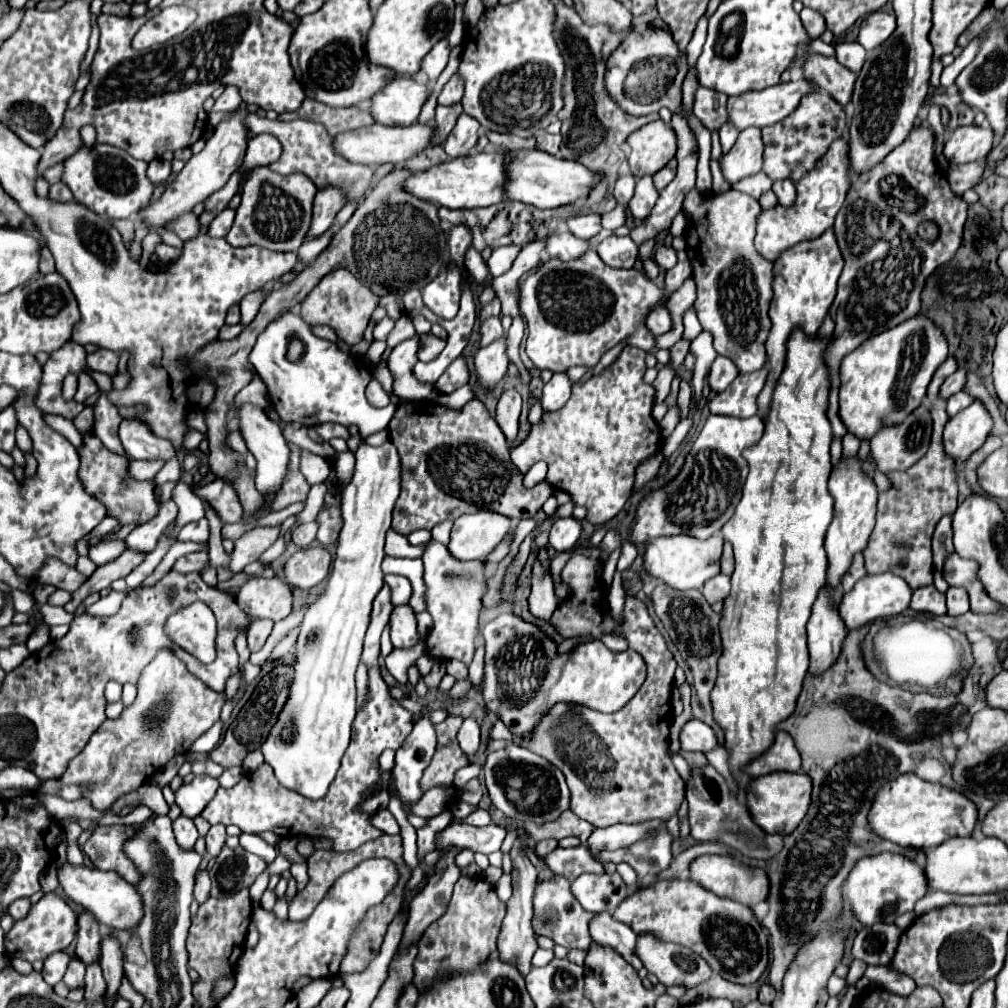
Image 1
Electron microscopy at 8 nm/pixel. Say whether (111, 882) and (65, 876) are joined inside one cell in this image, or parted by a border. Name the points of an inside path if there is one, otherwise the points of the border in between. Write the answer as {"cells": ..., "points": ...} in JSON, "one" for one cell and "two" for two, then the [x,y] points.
{"cells":"one","points":[[95,893]]}

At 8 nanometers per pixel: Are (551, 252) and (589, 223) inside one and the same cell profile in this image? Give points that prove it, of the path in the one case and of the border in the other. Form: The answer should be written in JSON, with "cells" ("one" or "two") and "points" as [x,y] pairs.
{"cells":"two","points":[[565,227],[567,231],[570,231],[572,234],[574,234],[574,236],[577,236],[582,240],[588,241]]}

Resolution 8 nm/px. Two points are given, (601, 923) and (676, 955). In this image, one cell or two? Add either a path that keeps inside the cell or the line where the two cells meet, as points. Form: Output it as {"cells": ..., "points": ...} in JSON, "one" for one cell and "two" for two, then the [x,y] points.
{"cells":"two","points":[[637,935],[635,949],[636,954],[638,955],[638,958],[642,961],[643,966]]}

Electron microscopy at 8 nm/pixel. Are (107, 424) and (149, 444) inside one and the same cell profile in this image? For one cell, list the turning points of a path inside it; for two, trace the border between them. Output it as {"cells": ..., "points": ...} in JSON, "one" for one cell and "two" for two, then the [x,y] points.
{"cells":"two","points":[[124,420],[120,424],[118,434],[120,440],[122,441],[122,444],[124,445],[124,448],[127,450],[127,453],[131,456],[131,459]]}

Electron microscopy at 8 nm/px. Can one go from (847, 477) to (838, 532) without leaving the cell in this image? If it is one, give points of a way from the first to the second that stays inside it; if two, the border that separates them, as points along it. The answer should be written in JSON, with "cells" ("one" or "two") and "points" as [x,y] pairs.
{"cells":"one","points":[[840,486],[836,531]]}

